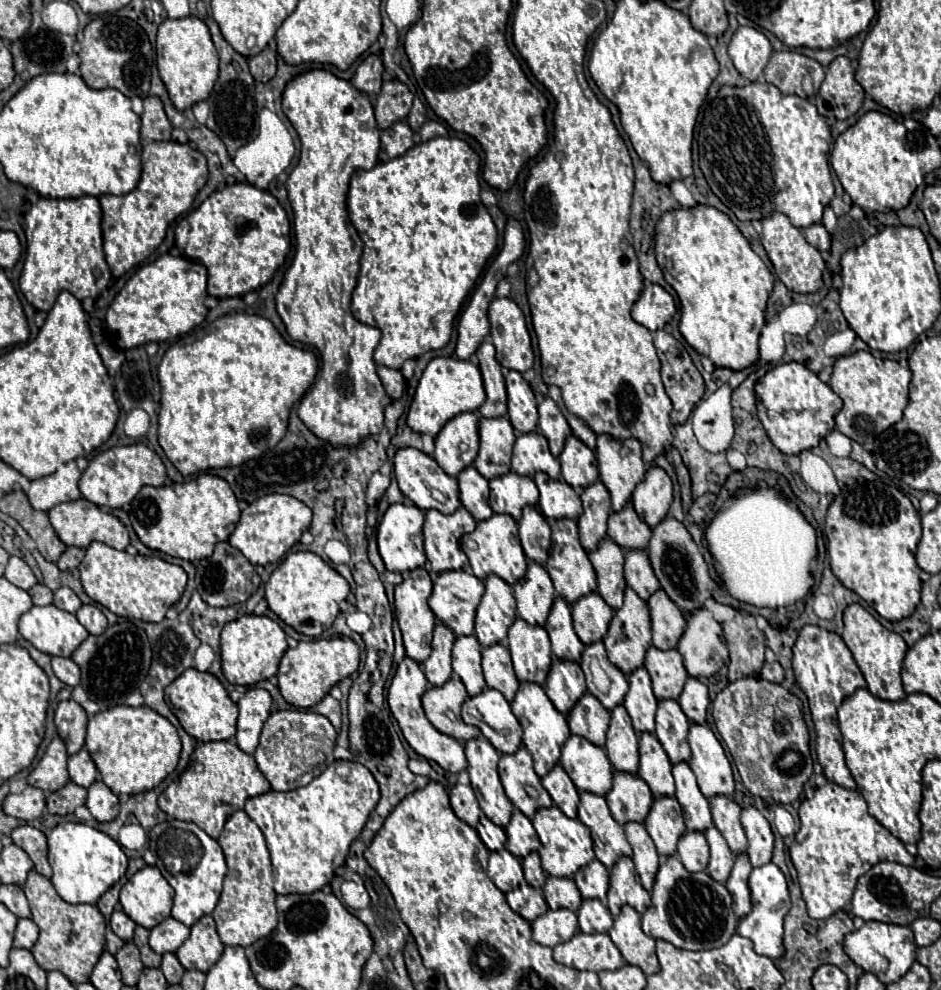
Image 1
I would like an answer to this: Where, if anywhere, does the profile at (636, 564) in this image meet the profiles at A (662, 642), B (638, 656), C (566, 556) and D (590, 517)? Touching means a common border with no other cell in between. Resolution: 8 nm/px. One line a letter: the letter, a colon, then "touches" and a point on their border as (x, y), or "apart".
A: touches (652, 594)
B: touches (636, 593)
C: apart
D: apart

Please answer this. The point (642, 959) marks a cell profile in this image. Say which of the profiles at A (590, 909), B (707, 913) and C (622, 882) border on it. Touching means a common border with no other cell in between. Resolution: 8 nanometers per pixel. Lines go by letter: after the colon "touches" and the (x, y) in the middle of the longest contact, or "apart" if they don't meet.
A: touches (612, 925)
B: touches (644, 931)
C: touches (632, 908)

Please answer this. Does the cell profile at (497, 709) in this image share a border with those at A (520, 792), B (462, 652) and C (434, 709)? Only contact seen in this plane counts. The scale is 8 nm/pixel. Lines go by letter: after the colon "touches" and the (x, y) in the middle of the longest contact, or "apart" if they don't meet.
A: touches (512, 753)
B: touches (478, 693)
C: touches (477, 727)

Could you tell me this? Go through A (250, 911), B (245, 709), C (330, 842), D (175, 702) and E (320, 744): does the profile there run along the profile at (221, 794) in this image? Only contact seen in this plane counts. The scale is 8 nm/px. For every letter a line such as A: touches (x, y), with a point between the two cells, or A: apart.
A: touches (226, 820)
B: touches (242, 749)
C: touches (254, 796)
D: touches (216, 740)
E: touches (261, 772)

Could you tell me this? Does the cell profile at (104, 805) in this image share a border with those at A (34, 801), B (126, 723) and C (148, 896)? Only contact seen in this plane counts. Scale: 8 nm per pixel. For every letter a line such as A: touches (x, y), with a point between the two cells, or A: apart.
A: apart
B: touches (108, 787)
C: apart

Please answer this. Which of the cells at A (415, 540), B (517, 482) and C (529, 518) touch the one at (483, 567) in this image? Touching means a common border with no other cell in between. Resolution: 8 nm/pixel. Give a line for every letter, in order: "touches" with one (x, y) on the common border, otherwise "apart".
A: apart
B: touches (507, 514)
C: touches (524, 553)

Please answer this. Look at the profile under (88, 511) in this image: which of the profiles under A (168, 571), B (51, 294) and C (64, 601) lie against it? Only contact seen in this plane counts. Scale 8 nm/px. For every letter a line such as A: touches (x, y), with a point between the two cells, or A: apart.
A: touches (105, 543)
B: apart
C: apart

